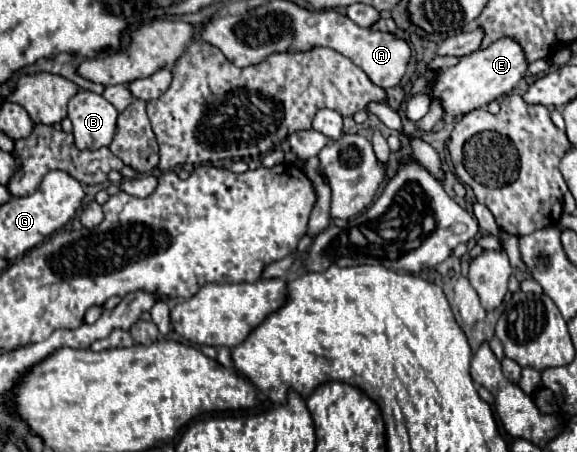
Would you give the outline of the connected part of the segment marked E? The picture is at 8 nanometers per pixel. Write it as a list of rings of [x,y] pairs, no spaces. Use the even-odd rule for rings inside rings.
[[[501,38],[491,46],[487,46],[485,50],[477,50],[461,58],[457,66],[443,70],[441,76],[435,80],[431,100],[437,100],[441,104],[447,120],[455,120],[457,116],[487,106],[491,100],[509,94],[519,84],[525,72],[527,72],[527,62],[521,46],[517,46],[517,42],[513,42],[511,38]]]

